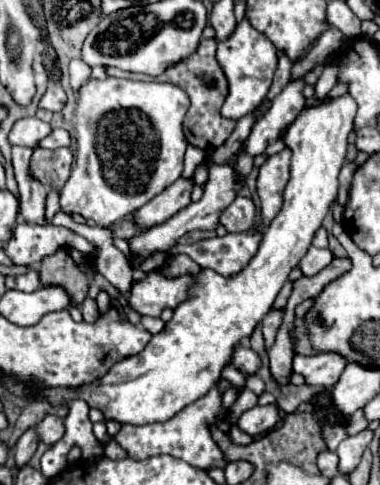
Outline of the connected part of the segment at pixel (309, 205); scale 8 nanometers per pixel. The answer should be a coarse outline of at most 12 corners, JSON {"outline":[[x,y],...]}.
{"outline":[[356,102],[306,106],[284,136],[292,178],[258,254],[200,270],[140,354],[82,398],[154,424],[218,384],[336,200]]}

